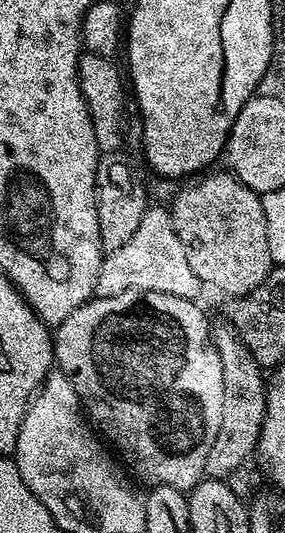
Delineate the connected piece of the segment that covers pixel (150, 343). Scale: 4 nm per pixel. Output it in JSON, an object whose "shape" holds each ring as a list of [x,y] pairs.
{"shape":[[[121,291],[112,297],[89,299],[87,303],[80,305],[80,309],[68,313],[68,317],[64,317],[64,321],[57,324],[52,335],[57,370],[65,373],[67,381],[76,389],[78,400],[81,401],[89,422],[105,436],[109,446],[120,456],[121,462],[131,472],[134,470],[146,485],[171,487],[183,493],[193,491],[194,486],[202,482],[206,473],[204,461],[208,461],[208,452],[212,450],[216,437],[222,432],[220,421],[224,417],[224,369],[212,338],[212,326],[210,327],[205,313],[197,307],[198,305],[195,300],[176,297],[163,291]]]}

